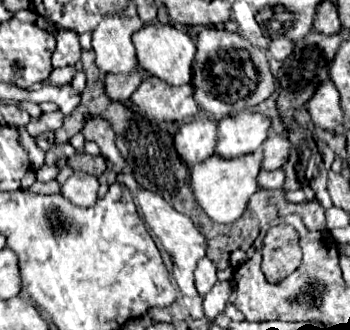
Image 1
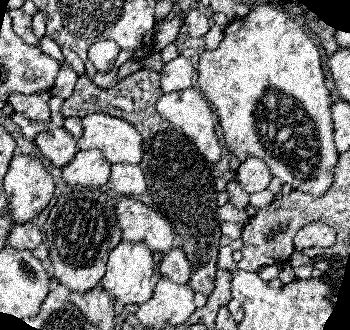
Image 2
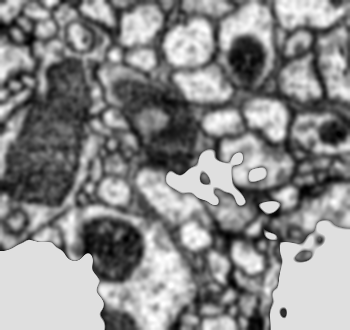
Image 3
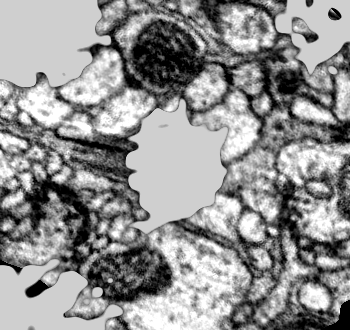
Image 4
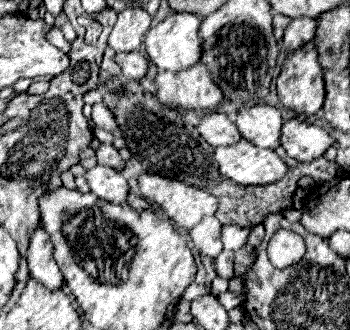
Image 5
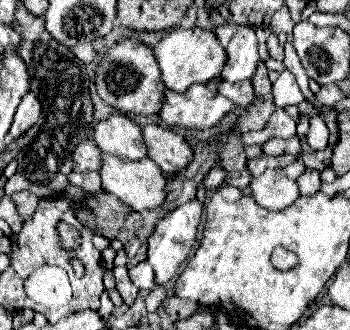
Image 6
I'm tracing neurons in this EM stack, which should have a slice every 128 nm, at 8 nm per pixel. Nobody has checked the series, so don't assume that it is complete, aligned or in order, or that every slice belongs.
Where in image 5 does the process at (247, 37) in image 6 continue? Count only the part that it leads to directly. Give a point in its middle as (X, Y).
(130, 27)

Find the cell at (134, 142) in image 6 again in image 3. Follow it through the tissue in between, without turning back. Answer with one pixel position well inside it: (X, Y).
(269, 116)

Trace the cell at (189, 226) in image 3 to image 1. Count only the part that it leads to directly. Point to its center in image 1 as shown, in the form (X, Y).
(206, 273)

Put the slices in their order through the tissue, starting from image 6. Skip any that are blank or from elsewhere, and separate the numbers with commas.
6, 1, 4, 2, 5, 3

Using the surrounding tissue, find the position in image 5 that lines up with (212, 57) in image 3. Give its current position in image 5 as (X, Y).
(207, 49)

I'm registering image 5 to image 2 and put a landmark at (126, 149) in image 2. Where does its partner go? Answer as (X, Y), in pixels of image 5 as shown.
(227, 159)

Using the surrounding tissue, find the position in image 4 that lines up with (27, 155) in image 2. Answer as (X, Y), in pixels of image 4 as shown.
(266, 38)

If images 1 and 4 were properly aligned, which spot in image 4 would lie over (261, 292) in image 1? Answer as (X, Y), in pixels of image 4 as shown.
(319, 213)

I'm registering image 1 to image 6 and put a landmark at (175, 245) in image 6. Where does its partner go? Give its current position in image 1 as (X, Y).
(171, 248)

